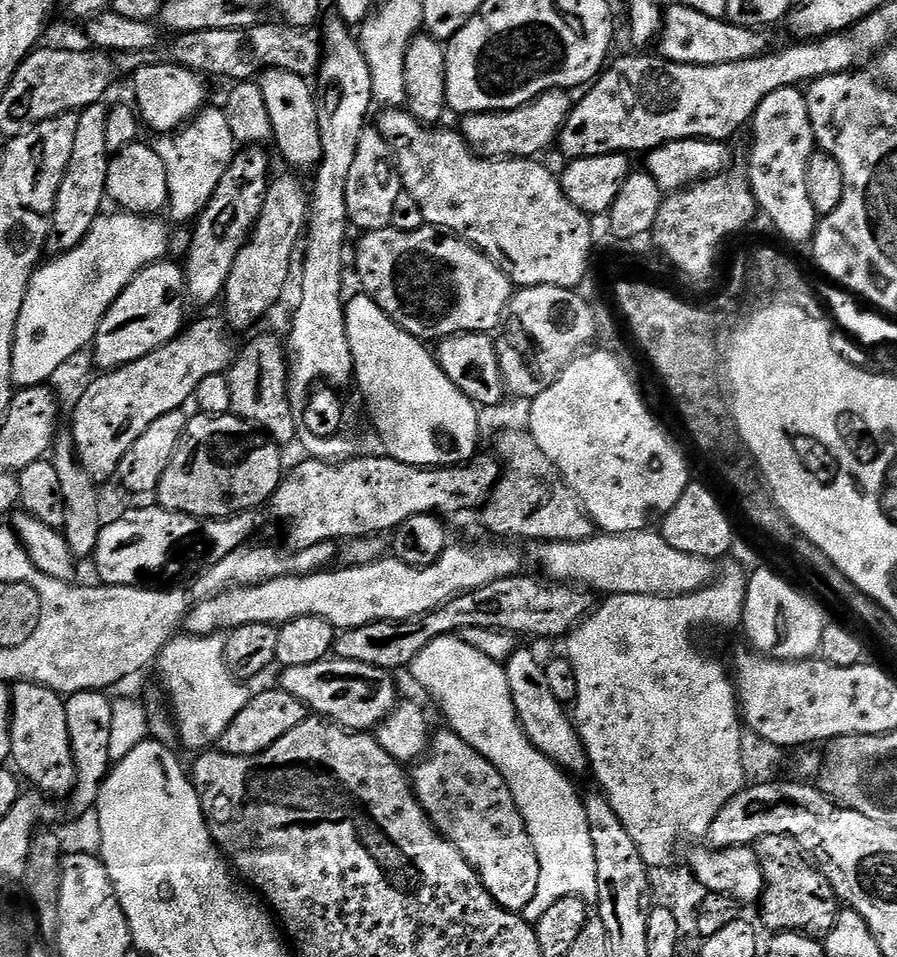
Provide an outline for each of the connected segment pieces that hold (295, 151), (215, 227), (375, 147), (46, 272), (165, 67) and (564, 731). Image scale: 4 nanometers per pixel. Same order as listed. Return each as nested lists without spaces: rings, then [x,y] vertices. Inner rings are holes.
[[[268,70],[259,77],[260,89],[262,90],[262,98],[266,98],[266,110],[270,110],[270,126],[272,127],[272,140],[276,148],[280,151],[280,156],[289,164],[289,169],[300,170],[296,168],[315,169],[320,163],[320,155],[322,154],[322,142],[320,141],[320,131],[318,130],[318,103],[317,97],[314,95],[312,88],[307,79],[302,76],[290,76],[275,70]]]
[[[244,146],[237,151],[218,182],[209,204],[194,221],[196,229],[188,240],[188,257],[182,260],[184,290],[189,301],[212,304],[221,299],[234,260],[242,250],[262,214],[263,200],[270,183],[268,156],[260,146]],[[192,299],[192,300],[191,300]]]
[[[365,127],[362,138],[358,142],[358,150],[354,153],[354,163],[350,169],[350,178],[346,182],[346,210],[353,229],[360,228],[361,233],[377,232],[389,227],[394,214],[394,202],[398,202],[398,194],[402,190],[400,173],[396,170],[392,150],[382,138],[379,127]]]
[[[123,210],[113,213],[113,216],[101,214],[79,246],[59,253],[49,264],[41,263],[33,272],[14,334],[12,382],[17,389],[32,388],[35,384],[47,385],[51,374],[62,362],[87,349],[95,340],[98,322],[102,322],[106,310],[118,298],[118,294],[126,290],[128,283],[143,268],[159,264],[167,257],[164,255],[168,252],[168,228],[160,218],[138,216]]]
[[[146,64],[134,74],[134,80],[136,80],[136,100],[134,99],[134,104],[138,109],[138,116],[147,127],[149,124],[156,134],[176,132],[188,124],[205,107],[205,77],[191,68],[181,68],[178,64]]]
[[[517,647],[516,651],[507,660],[506,671],[510,682],[510,694],[514,702],[514,710],[520,719],[525,734],[539,752],[546,754],[559,768],[569,774],[589,771],[588,755],[584,743],[580,740],[580,733],[569,709],[554,698],[554,690],[550,690],[550,682],[546,678],[546,667],[536,657],[532,648]]]

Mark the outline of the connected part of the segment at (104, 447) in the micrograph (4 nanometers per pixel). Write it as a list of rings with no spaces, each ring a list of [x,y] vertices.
[[[204,316],[197,324],[191,324],[189,323],[180,335],[163,344],[158,350],[146,354],[144,358],[138,358],[121,368],[101,371],[93,375],[88,382],[77,408],[70,414],[70,435],[76,447],[76,456],[89,480],[101,482],[100,480],[113,479],[116,476],[116,468],[122,462],[122,454],[126,454],[126,450],[130,450],[130,446],[138,442],[138,437],[145,432],[146,426],[150,426],[150,422],[162,418],[162,414],[181,411],[185,407],[184,403],[195,397],[200,382],[211,375],[227,373],[231,368],[234,361],[231,340],[233,337],[225,321]]]

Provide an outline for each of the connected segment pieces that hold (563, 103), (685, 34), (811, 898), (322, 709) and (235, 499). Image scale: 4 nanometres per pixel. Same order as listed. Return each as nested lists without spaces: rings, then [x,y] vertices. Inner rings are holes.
[[[557,90],[542,94],[531,104],[515,108],[509,112],[479,112],[463,117],[458,131],[464,137],[469,148],[477,156],[485,156],[487,160],[501,158],[536,158],[548,147],[555,145],[560,132],[572,113],[573,97],[567,91]]]
[[[673,3],[673,8],[663,13],[662,27],[658,37],[659,55],[676,64],[693,64],[694,66],[714,66],[753,60],[769,51],[768,40],[760,30],[742,28],[728,23],[727,19],[707,16],[693,8],[680,3]]]
[[[770,834],[756,841],[754,851],[764,875],[764,895],[758,901],[760,916],[769,933],[827,934],[840,917],[842,904],[831,882],[820,873],[800,845],[791,836]]]
[[[329,658],[310,662],[310,666],[286,668],[279,674],[281,675],[280,680],[278,680],[279,687],[283,688],[286,694],[294,694],[294,698],[302,701],[317,717],[327,718],[339,724],[340,727],[353,732],[363,733],[365,730],[375,729],[388,718],[398,703],[396,680],[392,677],[395,675],[389,669],[366,666],[362,662]]]
[[[233,414],[191,417],[166,474],[155,490],[159,507],[206,520],[222,520],[271,501],[280,485],[281,445],[259,427]]]

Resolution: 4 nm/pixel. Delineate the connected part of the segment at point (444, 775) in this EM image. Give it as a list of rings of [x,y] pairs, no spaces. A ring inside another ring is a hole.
[[[443,730],[431,737],[426,755],[411,769],[410,779],[416,792],[416,800],[423,806],[424,812],[432,820],[432,825],[445,836],[470,862],[470,866],[479,874],[488,893],[505,908],[507,912],[523,913],[538,890],[538,854],[532,845],[530,834],[524,825],[522,814],[510,794],[510,786],[498,774],[498,770],[474,746],[470,746],[457,732]]]

